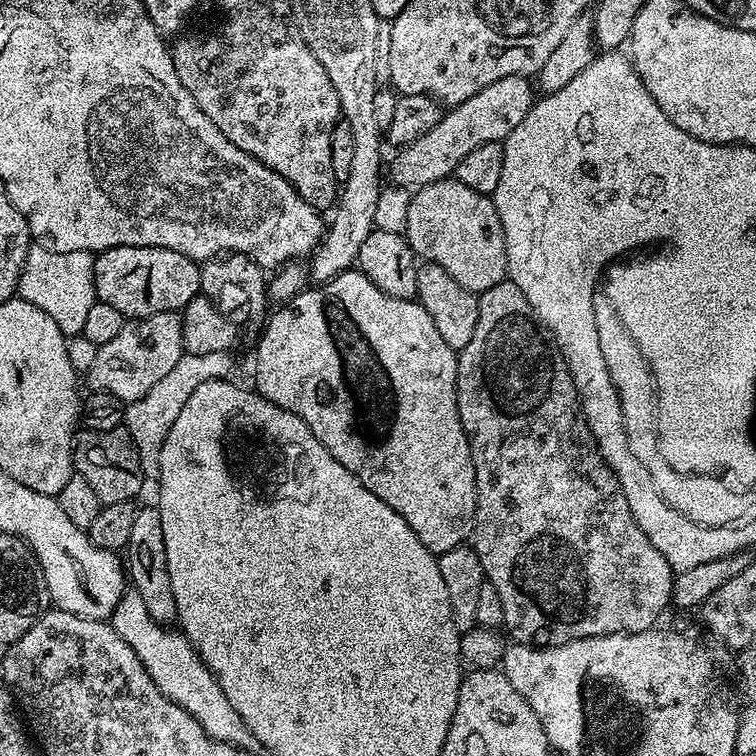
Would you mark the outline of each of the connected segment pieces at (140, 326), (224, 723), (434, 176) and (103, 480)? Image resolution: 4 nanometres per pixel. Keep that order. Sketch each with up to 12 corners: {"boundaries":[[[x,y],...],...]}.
{"boundaries":[[[177,313],[125,322],[86,373],[131,402],[183,355]],[[128,590],[110,613],[160,693],[208,736],[250,733],[183,632]],[[526,76],[451,105],[386,168],[415,190],[504,141],[534,103]],[[122,426],[77,431],[75,475],[101,505],[135,501],[146,484]]]}

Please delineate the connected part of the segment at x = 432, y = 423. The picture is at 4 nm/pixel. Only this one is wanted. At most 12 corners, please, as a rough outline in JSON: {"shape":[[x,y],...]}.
{"shape":[[359,270],[281,303],[255,391],[437,554],[476,520],[457,353]]}

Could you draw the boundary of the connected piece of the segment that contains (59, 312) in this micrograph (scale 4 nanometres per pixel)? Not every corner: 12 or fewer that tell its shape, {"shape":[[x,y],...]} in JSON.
{"shape":[[29,247],[19,299],[81,335],[98,303],[91,252]]}

